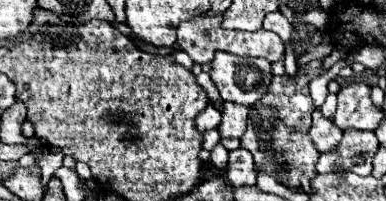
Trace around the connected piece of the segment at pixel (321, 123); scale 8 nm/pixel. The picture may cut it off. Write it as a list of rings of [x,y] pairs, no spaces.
[[[317,109],[313,111],[313,125],[309,131],[311,131],[311,139],[320,153],[335,149],[337,143],[341,141],[341,129],[333,121],[323,117],[323,113]]]

